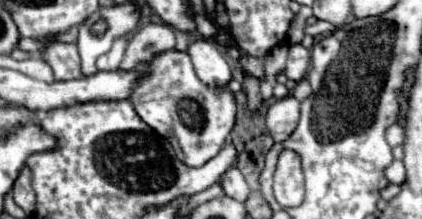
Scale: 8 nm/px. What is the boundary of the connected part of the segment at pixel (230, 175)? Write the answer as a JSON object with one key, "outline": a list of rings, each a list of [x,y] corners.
{"outline":[[[231,167],[231,169],[223,175],[221,187],[223,187],[225,195],[229,195],[229,197],[233,197],[233,199],[237,199],[237,201],[241,201],[241,203],[243,203],[243,201],[247,199],[247,195],[249,195],[249,187],[247,187],[247,183],[245,183],[245,179],[243,179],[243,175],[241,175],[241,171],[239,171],[237,167]]]}

